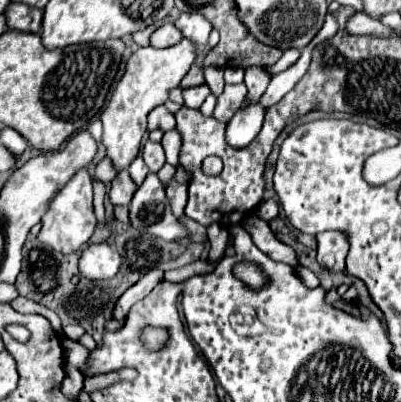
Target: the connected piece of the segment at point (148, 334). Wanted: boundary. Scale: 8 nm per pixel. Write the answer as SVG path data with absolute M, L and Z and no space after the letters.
M142 328L142 332L140 332L140 338L142 338L142 344L146 346L146 350L150 350L150 352L158 352L158 350L162 350L164 346L166 346L166 342L168 342L168 330L166 328Z

